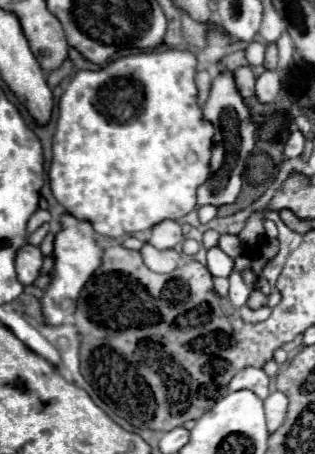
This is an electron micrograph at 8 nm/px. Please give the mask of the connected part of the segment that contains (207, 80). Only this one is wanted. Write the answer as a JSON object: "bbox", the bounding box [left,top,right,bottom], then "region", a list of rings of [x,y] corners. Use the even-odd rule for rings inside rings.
{"bbox":[196,72,212,102],"region":[[[198,72],[196,74],[196,86],[198,86],[198,102],[206,102],[208,100],[208,94],[210,94],[210,84],[212,84],[212,78],[208,72]]]}

